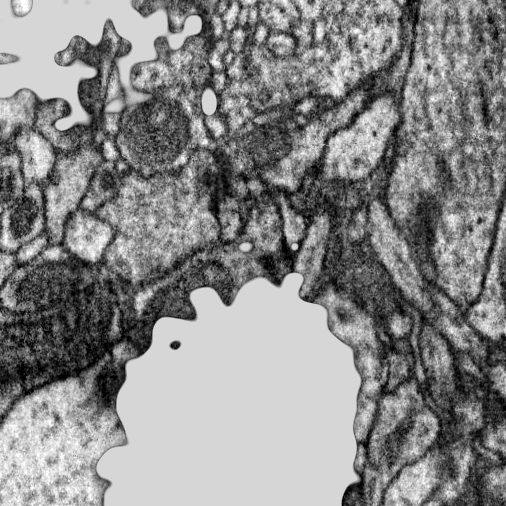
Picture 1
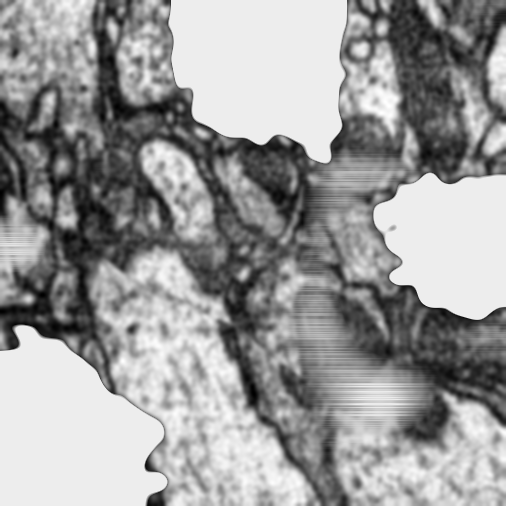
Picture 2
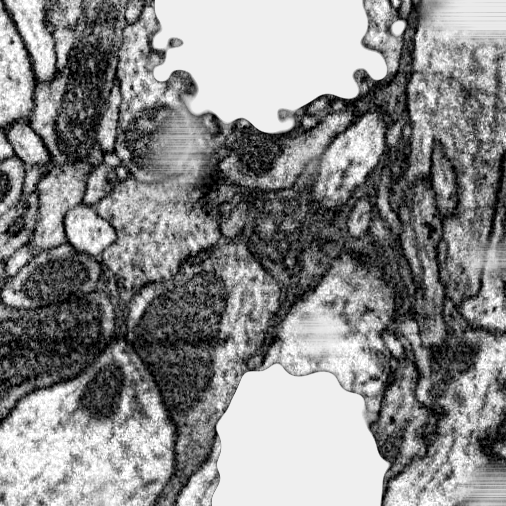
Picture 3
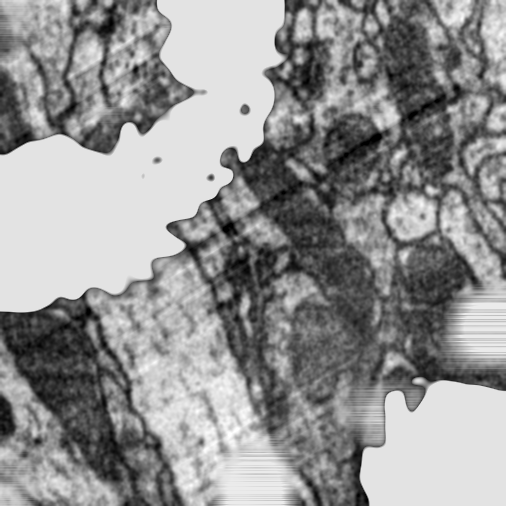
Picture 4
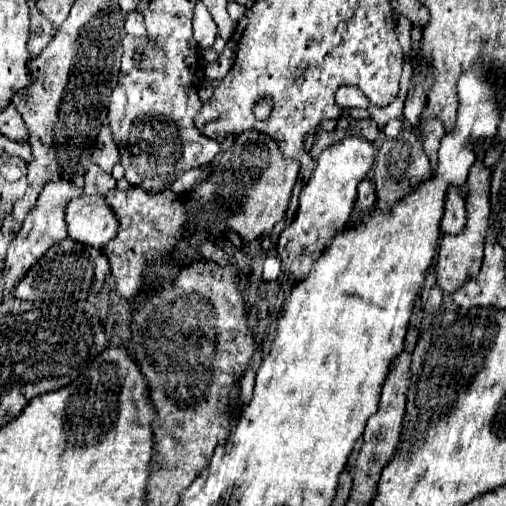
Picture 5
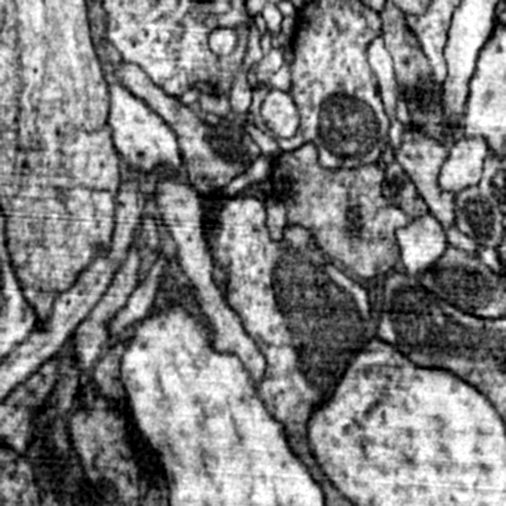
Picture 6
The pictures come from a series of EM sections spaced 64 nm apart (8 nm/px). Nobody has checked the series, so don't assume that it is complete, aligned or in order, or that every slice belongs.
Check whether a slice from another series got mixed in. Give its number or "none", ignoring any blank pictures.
none

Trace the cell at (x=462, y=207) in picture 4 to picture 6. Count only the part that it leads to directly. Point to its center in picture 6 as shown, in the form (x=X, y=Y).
(x=421, y=157)

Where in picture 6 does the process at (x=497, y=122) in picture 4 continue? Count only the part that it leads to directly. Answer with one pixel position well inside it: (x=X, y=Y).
(x=463, y=166)

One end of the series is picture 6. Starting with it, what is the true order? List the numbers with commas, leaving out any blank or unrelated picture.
6, 1, 3, 2, 5, 4

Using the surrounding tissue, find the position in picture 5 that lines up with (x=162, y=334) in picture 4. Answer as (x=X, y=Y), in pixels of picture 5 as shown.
(x=343, y=334)

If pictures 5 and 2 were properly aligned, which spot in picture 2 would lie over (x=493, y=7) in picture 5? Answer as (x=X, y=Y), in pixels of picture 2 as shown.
(x=23, y=14)

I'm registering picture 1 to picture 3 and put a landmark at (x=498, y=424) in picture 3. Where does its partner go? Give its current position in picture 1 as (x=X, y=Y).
(x=498, y=424)

